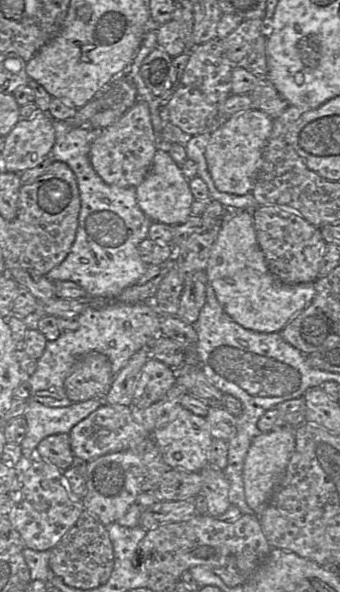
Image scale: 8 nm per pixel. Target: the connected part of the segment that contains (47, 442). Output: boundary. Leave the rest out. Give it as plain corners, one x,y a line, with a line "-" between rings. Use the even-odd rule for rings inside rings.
65,433
44,438
37,446
36,457
55,465
62,472
76,462
71,450
69,434

